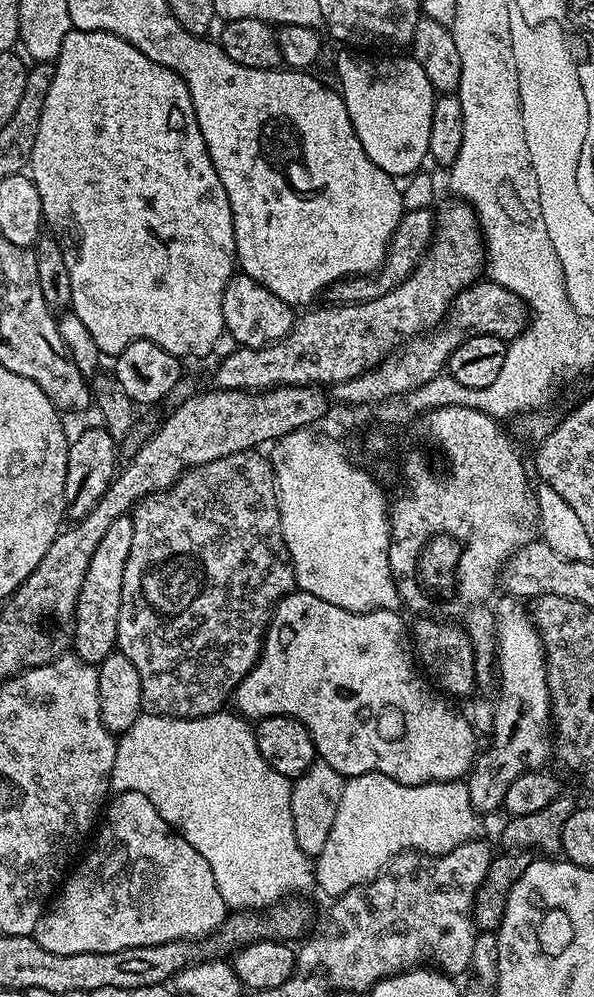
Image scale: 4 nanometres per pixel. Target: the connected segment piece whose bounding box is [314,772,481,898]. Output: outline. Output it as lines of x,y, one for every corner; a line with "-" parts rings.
367,772
361,776
351,777
342,790
342,798
339,802
338,814
334,818
334,826
330,830
330,838
326,838
326,846
322,846
320,855
315,857
314,860
316,888
319,891
324,891
329,898
344,896
354,886
368,884
374,877
379,876
391,864
392,859
402,852
426,852
430,856
441,856
443,852
449,852
458,846
462,846
467,840
477,839
481,835
479,819
481,820
481,817
478,815
476,807
470,802
468,785
460,780
448,780
445,784
399,784
394,778
386,778
377,772

